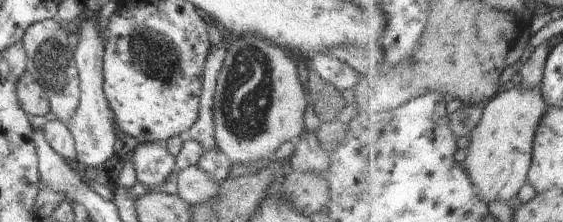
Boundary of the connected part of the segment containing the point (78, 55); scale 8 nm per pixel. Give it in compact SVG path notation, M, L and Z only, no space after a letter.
M84 16L78 34L80 40L78 47L74 50L74 60L81 82L79 86L81 101L79 109L66 127L75 140L77 161L88 167L96 167L96 165L106 163L114 155L114 146L120 142L114 134L116 126L113 114L103 91L103 56L105 55L106 41L100 37L99 23Z

